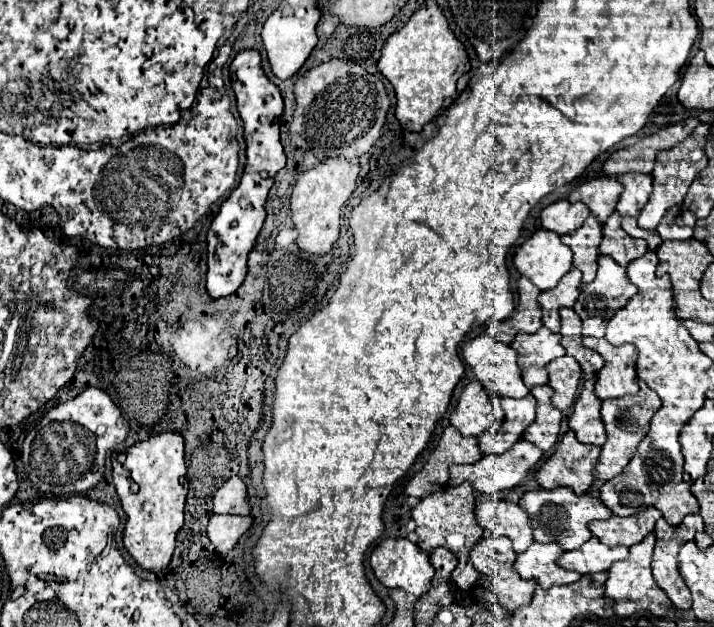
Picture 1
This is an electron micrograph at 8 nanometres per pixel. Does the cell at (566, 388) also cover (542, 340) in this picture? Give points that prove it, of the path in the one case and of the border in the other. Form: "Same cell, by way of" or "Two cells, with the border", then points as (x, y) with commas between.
Two cells, with the border (548, 385), (549, 376), (547, 375), (546, 366), (552, 360), (558, 359), (559, 357), (565, 355)

